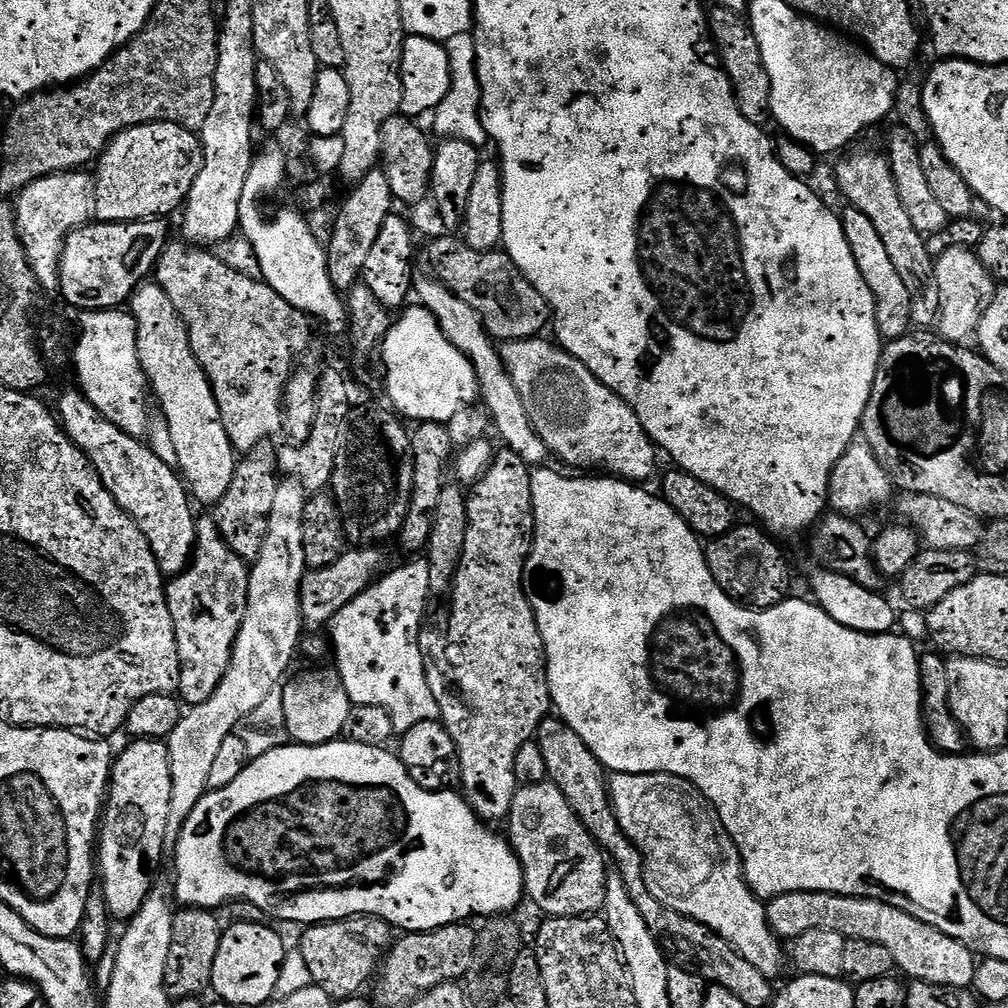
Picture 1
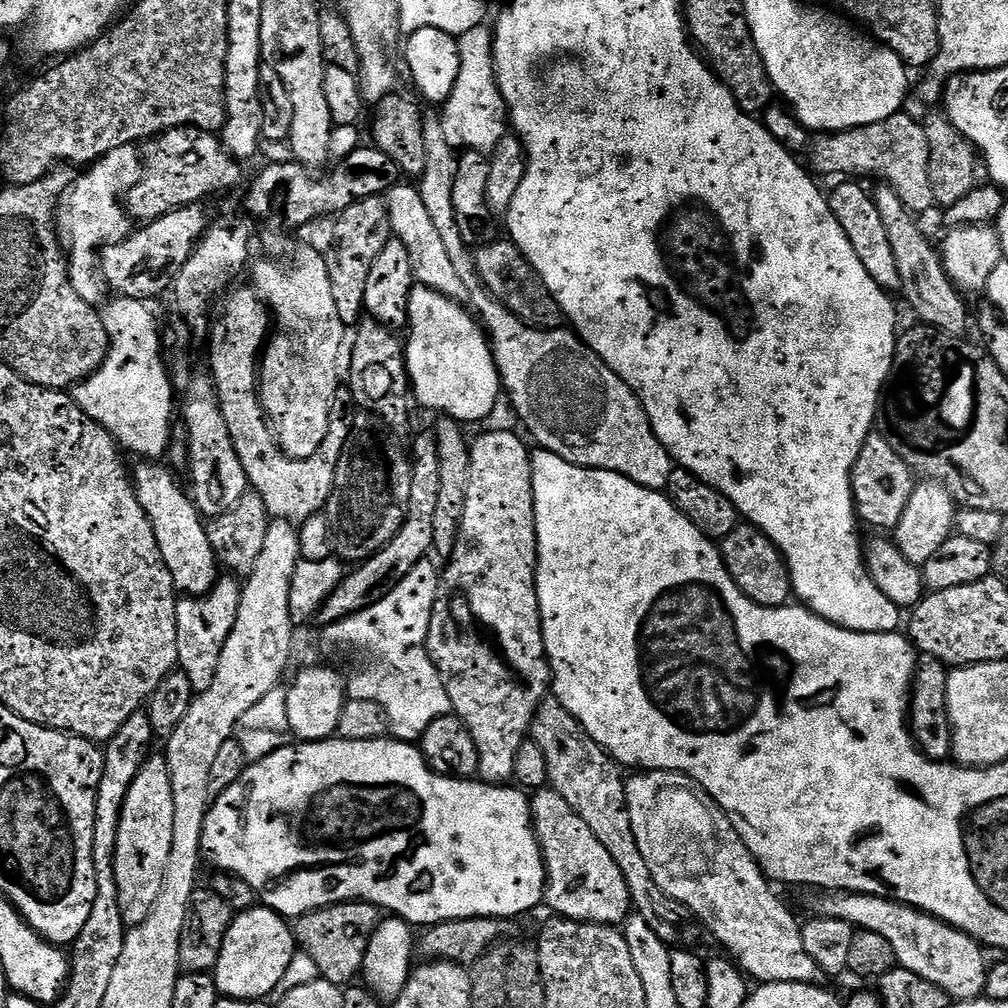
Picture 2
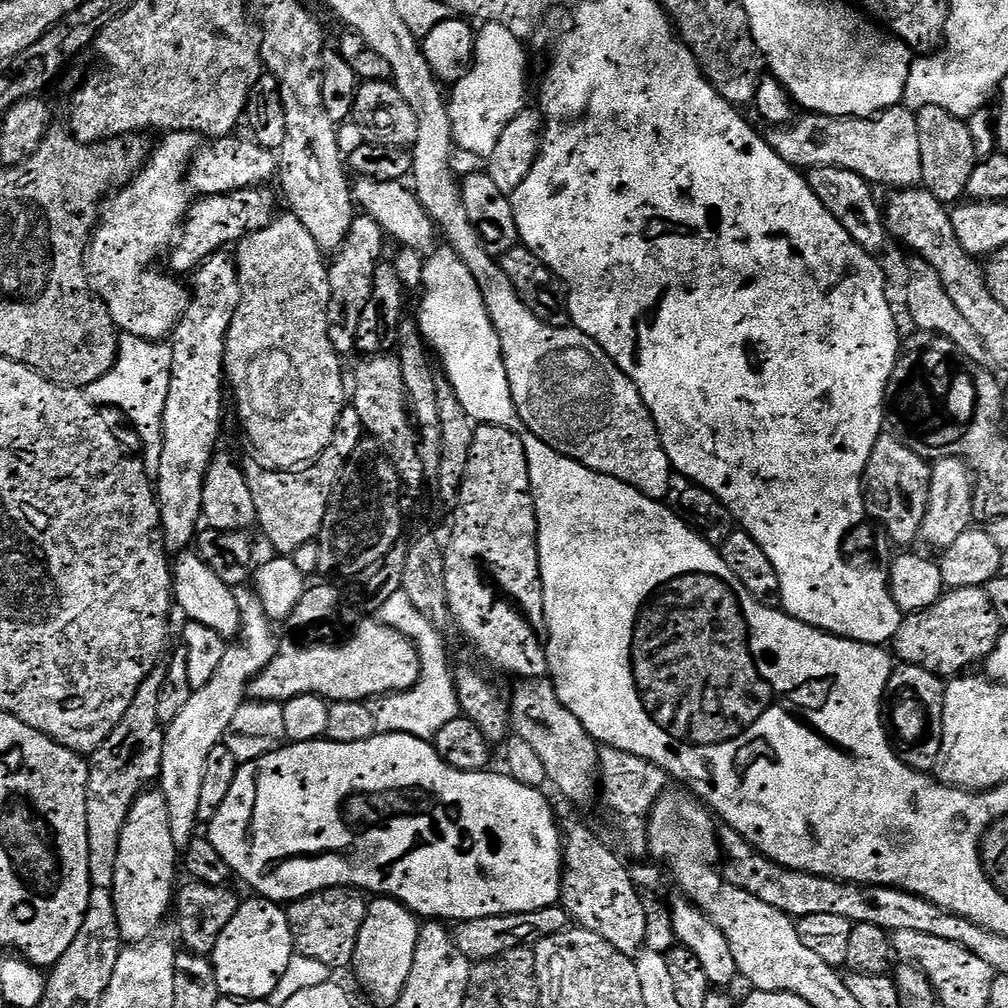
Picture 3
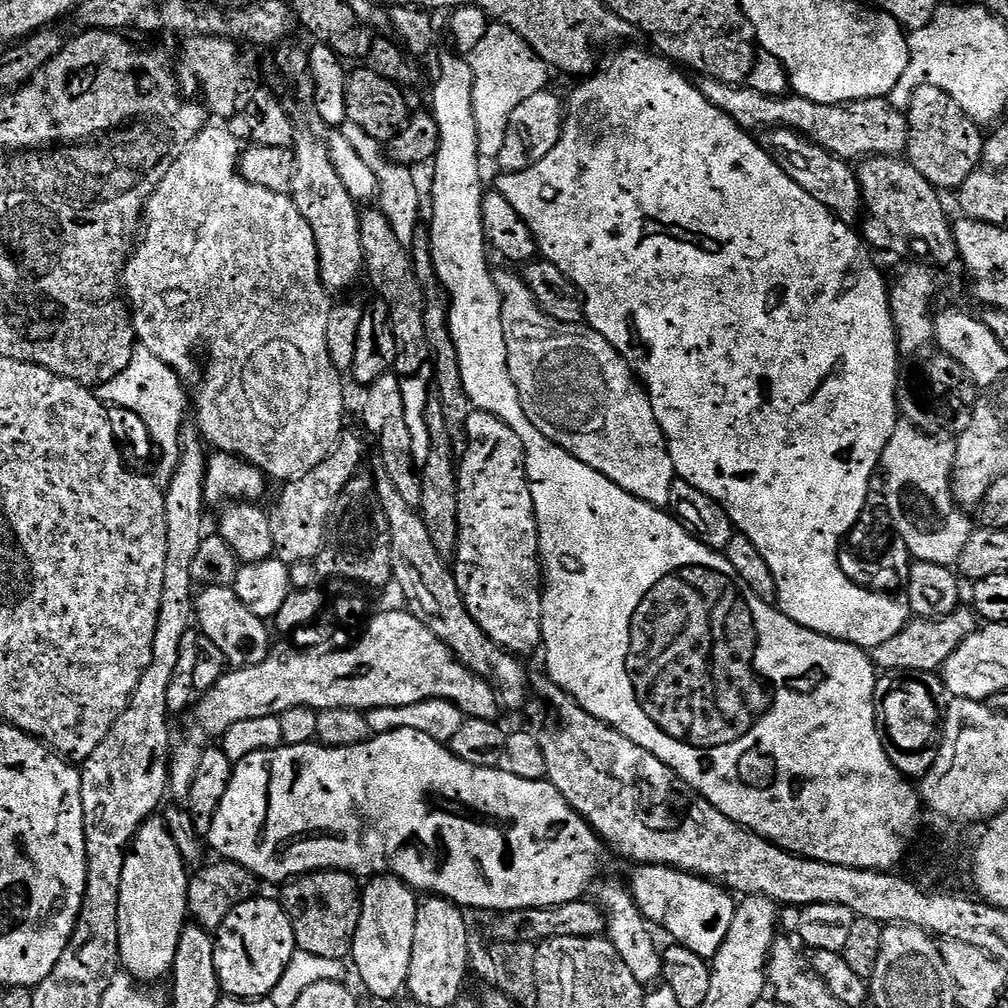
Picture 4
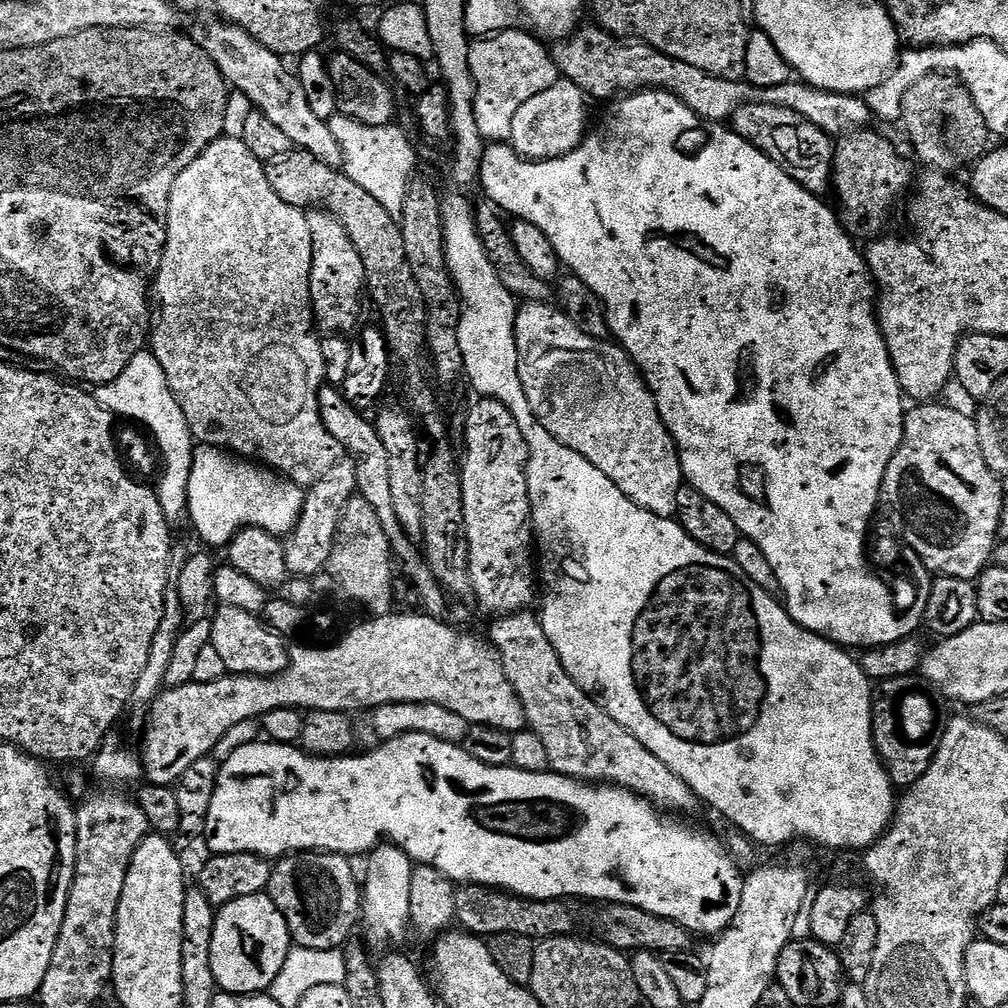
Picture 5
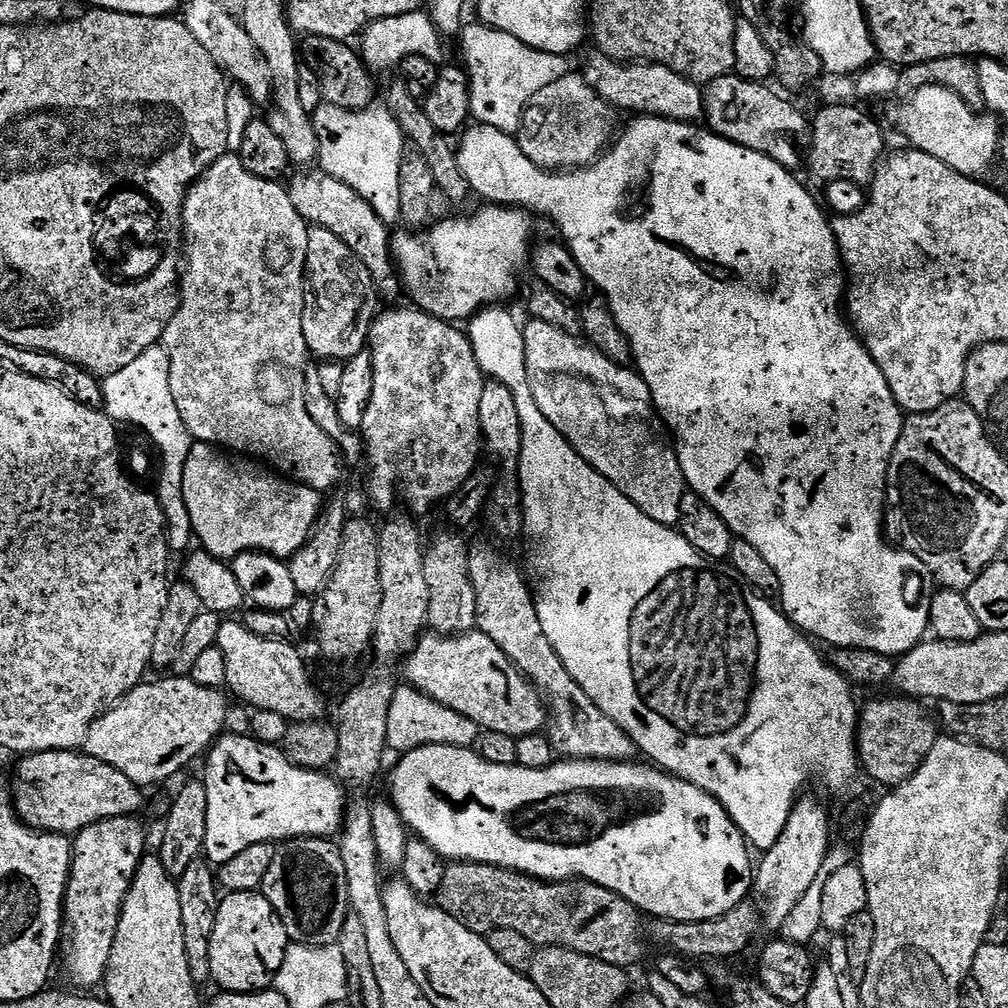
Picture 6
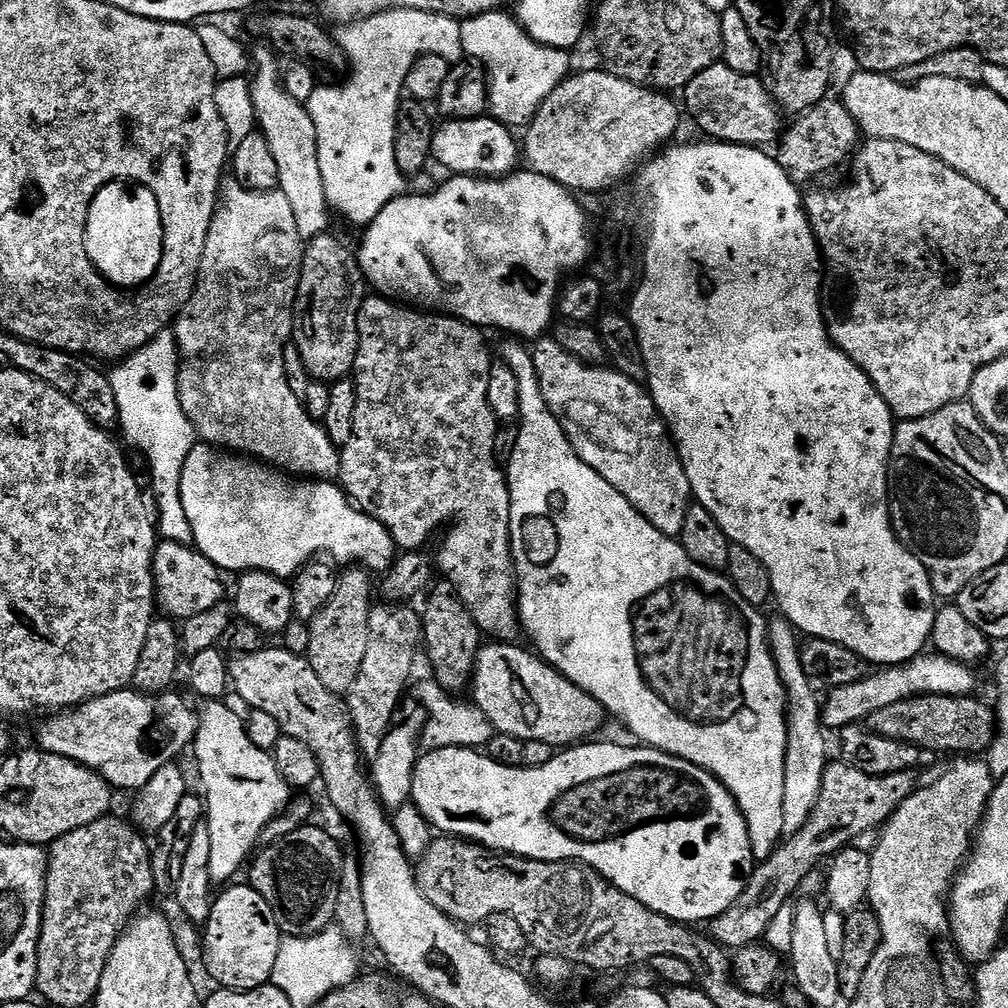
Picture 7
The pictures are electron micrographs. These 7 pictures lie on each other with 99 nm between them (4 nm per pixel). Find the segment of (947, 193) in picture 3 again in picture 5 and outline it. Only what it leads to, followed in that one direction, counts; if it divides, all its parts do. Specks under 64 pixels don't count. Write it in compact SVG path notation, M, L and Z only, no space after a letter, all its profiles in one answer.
M936 72L924 75L914 82L902 96L902 106L900 107L900 124L912 142L915 159L924 164L923 167L931 171L954 174L955 171L964 167L966 163L975 163L989 149L991 132L986 126L986 120L978 111L978 106L974 105L974 100L970 92L966 90L965 84L951 73Z

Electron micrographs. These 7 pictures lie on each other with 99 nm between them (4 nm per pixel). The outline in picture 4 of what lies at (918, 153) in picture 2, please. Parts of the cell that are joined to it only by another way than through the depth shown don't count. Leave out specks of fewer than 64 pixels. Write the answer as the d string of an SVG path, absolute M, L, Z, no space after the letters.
M707 78L701 79L698 87L706 102L718 106L722 114L749 133L789 128L845 162L859 162L869 156L900 156L908 147L908 117L888 98L875 96L853 104L819 104L795 94L767 96L747 86Z

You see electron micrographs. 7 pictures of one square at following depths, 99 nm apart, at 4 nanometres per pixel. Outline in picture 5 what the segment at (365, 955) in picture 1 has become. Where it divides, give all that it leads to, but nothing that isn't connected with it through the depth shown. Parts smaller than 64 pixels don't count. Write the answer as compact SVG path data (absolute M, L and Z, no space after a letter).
M293 852L275 861L266 894L274 906L278 906L282 918L286 918L286 926L295 947L310 950L343 949L353 939L355 932L352 931L356 924L358 928L362 916L362 884L357 874L352 873L352 864L349 857L338 856L335 852Z

